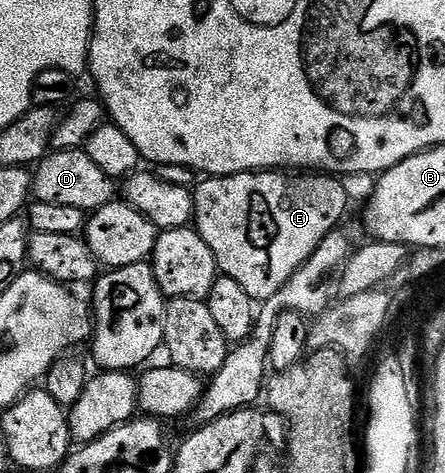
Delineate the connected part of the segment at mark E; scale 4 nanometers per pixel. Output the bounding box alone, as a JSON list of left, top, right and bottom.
[193,169,351,301]

